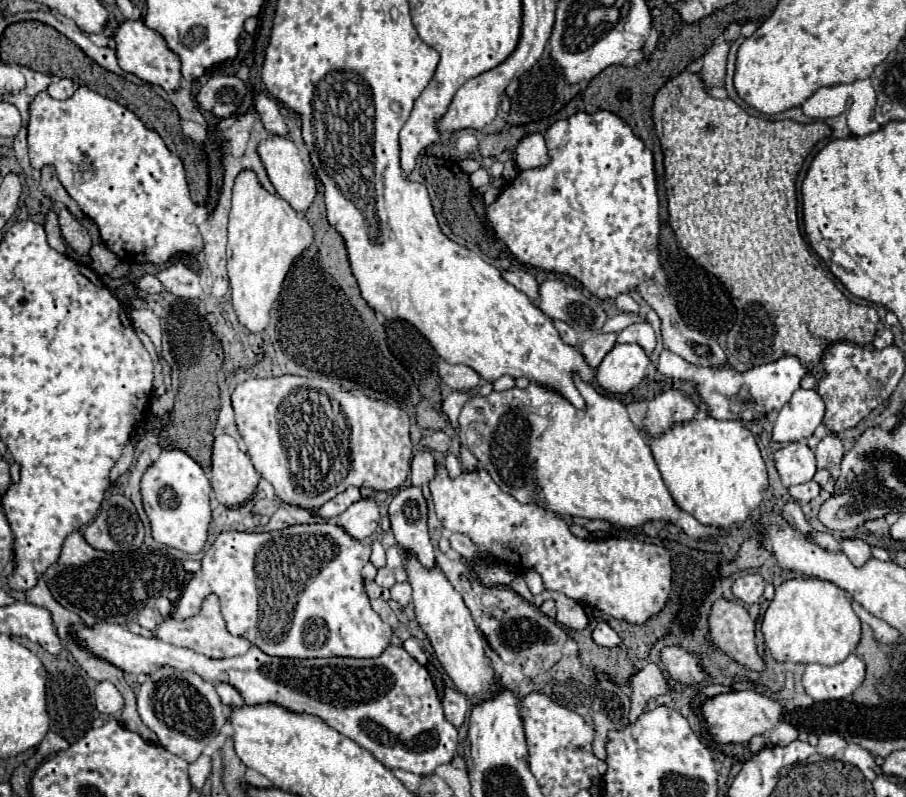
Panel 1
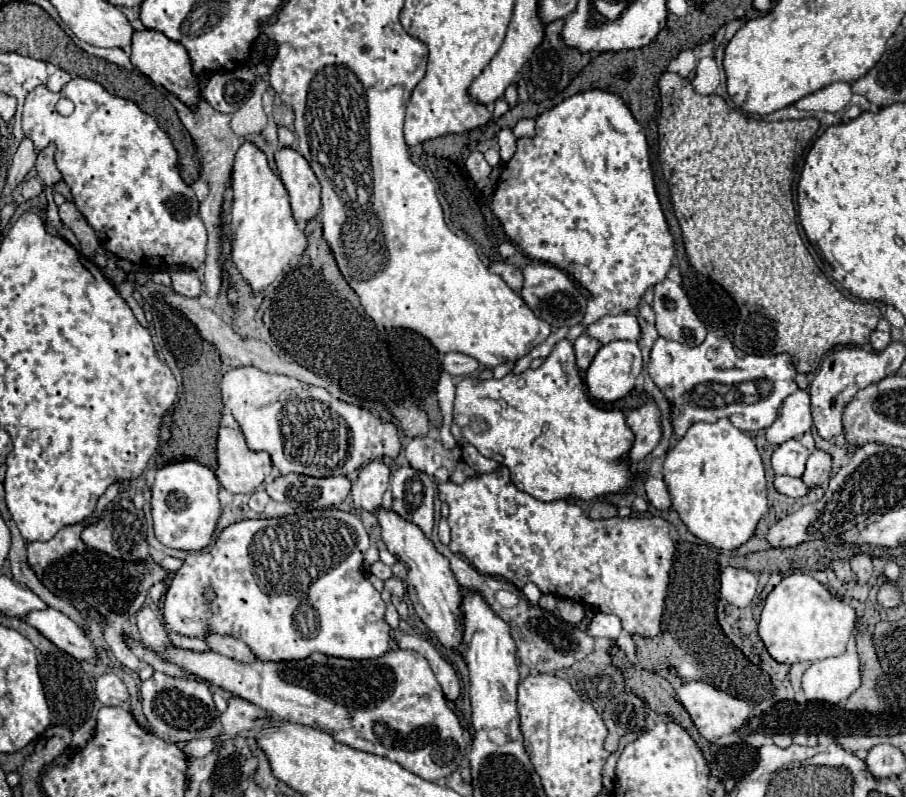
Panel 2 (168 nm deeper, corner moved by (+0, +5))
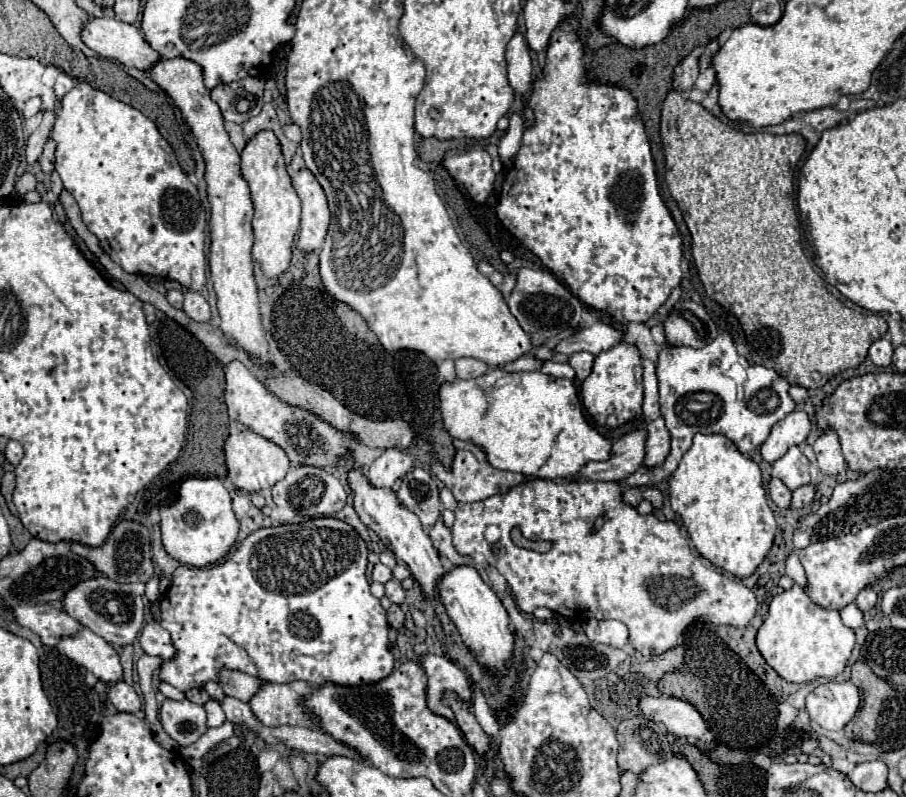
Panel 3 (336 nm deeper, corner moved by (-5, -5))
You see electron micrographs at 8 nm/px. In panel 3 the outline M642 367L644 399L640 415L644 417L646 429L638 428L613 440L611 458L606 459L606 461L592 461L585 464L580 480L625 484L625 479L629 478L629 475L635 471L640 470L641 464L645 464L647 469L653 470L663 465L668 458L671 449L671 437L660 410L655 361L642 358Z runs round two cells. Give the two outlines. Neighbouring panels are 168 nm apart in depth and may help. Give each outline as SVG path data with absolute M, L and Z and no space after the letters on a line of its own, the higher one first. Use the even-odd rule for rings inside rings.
M642 358L644 399L640 415L646 422L648 443L644 464L647 469L657 469L665 463L671 449L671 437L660 410L655 361Z
M639 428L613 440L611 458L606 459L606 461L592 461L585 464L580 480L625 484L625 479L629 478L629 475L635 471L640 470L641 464L644 464L647 443L648 431Z

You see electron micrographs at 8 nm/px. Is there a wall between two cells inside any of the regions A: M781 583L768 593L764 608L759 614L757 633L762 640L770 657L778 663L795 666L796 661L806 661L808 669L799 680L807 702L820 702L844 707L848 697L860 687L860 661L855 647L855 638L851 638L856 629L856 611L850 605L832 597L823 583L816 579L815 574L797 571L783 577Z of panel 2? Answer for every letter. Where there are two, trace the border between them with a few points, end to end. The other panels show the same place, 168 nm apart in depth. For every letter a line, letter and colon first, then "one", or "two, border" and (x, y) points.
A: two, border (851, 638), (846, 644), (844, 651), (837, 656), (816, 659), (807, 663)

